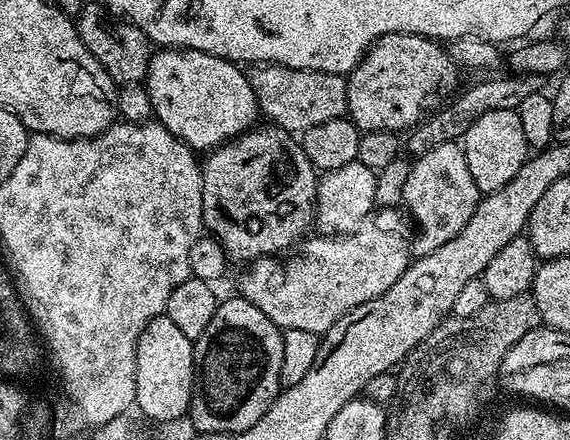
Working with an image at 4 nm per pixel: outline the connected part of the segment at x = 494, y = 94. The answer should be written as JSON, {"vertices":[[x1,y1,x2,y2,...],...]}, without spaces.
{"vertices":[[511,74,508,79,488,79,482,81,470,89,466,90,456,101,451,100,446,106,431,114,424,122,421,122,416,128,408,134,408,141,405,140,411,156,419,157,427,153,434,145,440,143,458,141,467,133,468,127,482,114,487,114,492,110,506,110,508,108,517,108,519,103,528,95,543,92,543,76,538,74,518,75]]}

